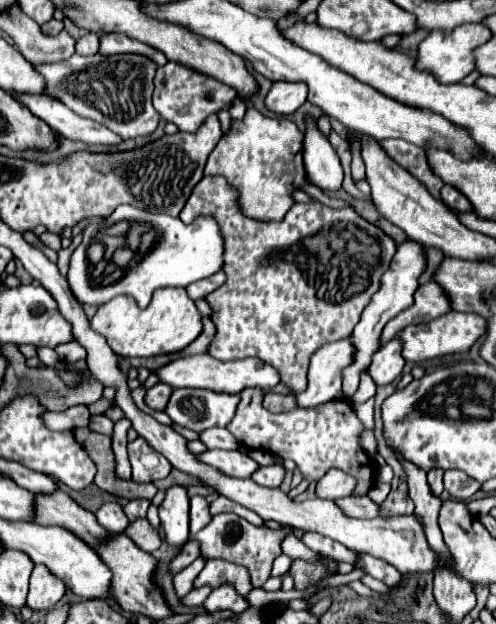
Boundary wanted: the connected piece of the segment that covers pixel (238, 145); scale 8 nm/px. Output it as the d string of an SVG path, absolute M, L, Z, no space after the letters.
M255 108L247 110L247 120L233 120L233 128L219 140L209 156L205 174L217 174L239 190L243 214L257 220L281 220L291 208L291 192L307 182L303 168L303 134L287 118L267 118Z

